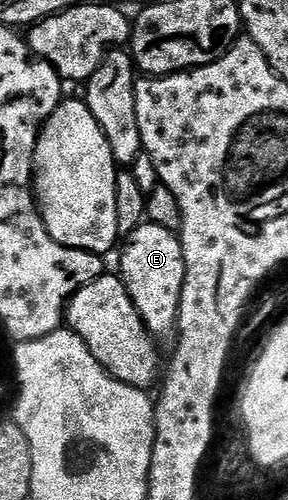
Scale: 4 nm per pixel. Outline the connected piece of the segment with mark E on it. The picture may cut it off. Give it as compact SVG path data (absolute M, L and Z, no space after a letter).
M143 222L132 235L125 237L121 248L122 257L118 260L117 271L144 326L155 338L166 336L169 332L171 335L178 326L178 311L186 273L181 239L175 233L164 230L164 226Z

